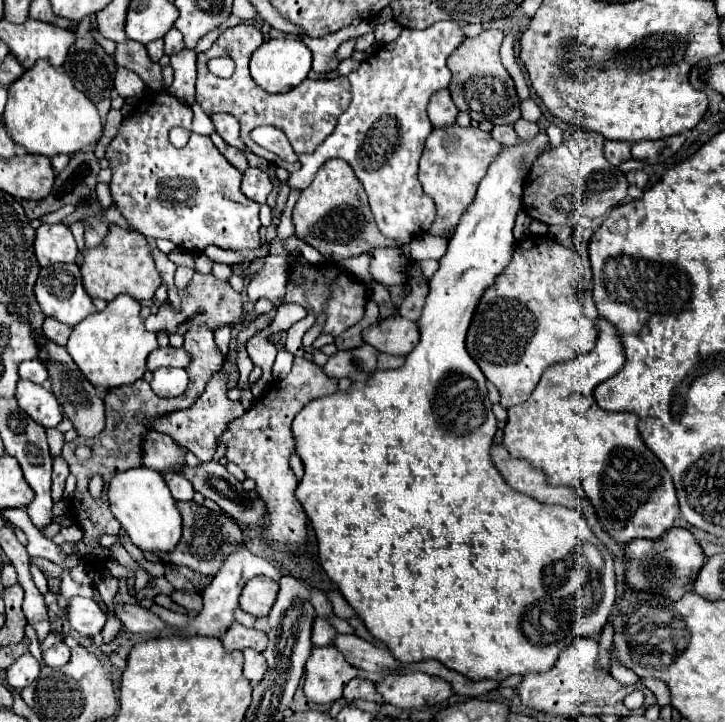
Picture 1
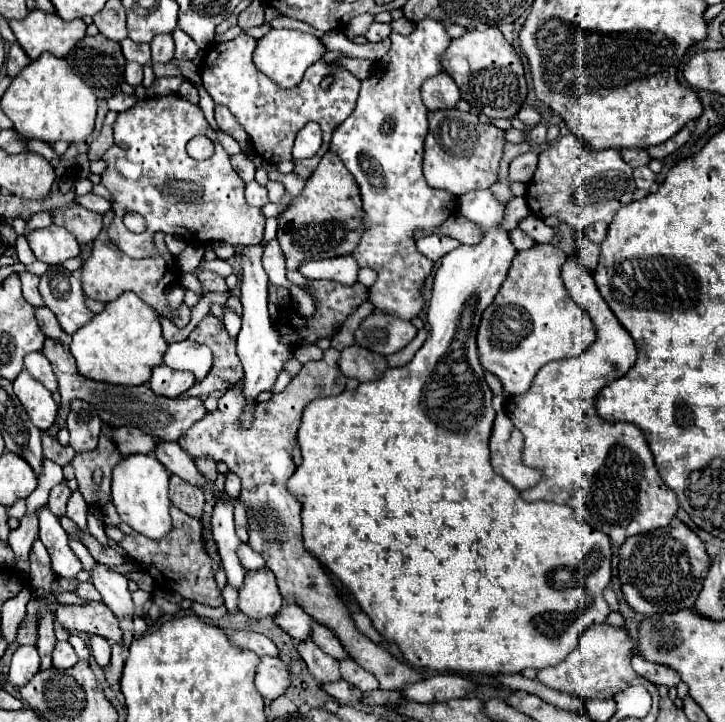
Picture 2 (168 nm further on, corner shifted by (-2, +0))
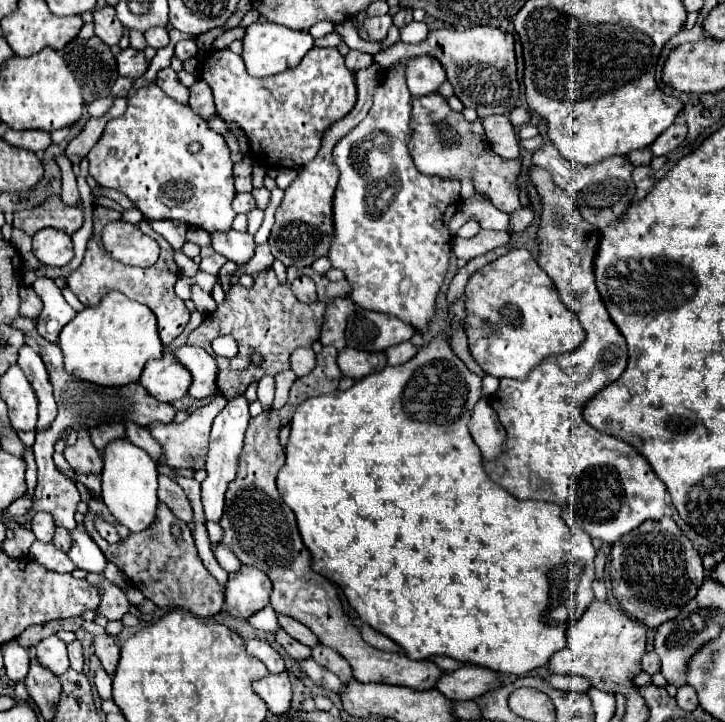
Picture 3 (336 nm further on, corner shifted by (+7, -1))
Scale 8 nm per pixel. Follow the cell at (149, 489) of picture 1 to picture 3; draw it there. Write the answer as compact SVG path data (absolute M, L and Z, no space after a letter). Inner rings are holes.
M115 440L103 452L103 472L101 472L101 496L115 520L127 526L131 532L141 532L149 528L157 516L157 464L151 456L131 444L129 440Z

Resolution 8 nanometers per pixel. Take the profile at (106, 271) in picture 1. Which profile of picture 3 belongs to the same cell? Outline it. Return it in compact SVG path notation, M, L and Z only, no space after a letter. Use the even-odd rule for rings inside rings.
M95 206L95 210L93 210L93 236L91 236L91 240L87 244L87 252L85 252L85 258L83 258L81 266L67 278L67 286L85 306L99 304L99 300L111 290L119 290L127 298L149 306L153 310L153 314L157 316L161 342L167 346L177 334L183 332L185 324L189 322L187 306L173 292L173 286L175 286L175 282L179 278L179 268L177 268L175 260L173 260L173 248L171 248L171 244L165 238L161 238L157 234L157 242L161 244L161 256L159 256L159 260L153 266L135 268L135 266L125 266L121 262L115 262L111 256L107 256L107 252L105 252L105 248L101 244L101 234L108 222L121 219L121 214L117 210Z

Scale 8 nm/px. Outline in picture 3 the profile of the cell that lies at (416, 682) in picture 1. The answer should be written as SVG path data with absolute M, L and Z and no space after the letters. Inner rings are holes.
M463 666L451 674L443 674L435 684L435 688L451 700L475 700L497 686L499 676L481 666Z

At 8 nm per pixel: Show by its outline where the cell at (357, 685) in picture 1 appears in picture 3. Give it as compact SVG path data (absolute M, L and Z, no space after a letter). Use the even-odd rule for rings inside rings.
M319 644L317 648L313 648L313 660L317 664L321 664L323 668L331 670L333 674L337 674L341 678L341 682L351 682L353 680L353 672L351 672L351 666L337 654L333 652L331 648L325 648L323 644Z

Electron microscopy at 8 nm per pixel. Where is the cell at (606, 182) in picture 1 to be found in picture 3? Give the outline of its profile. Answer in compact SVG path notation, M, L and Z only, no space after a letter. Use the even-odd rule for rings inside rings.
M543 146L533 154L533 164L539 168L545 168L553 176L555 186L573 198L583 220L599 230L605 228L607 224L617 222L623 216L627 204L633 202L635 198L635 184L631 180L633 164L629 164L625 156L611 156L611 158L605 158L603 162L583 166L561 156L561 152L555 146Z

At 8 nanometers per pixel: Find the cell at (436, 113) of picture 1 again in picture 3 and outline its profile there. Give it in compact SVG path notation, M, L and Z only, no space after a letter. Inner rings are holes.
M421 56L421 58L409 60L407 86L409 86L411 96L435 94L435 92L439 92L439 88L445 80L447 80L445 70L431 56Z

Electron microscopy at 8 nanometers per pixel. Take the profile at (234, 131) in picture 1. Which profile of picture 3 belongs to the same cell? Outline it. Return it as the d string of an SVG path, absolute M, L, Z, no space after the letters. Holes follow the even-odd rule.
M197 80L189 90L191 90L191 96L189 96L191 110L195 114L199 114L203 120L213 118L215 116L215 102L213 102L211 88L203 80Z

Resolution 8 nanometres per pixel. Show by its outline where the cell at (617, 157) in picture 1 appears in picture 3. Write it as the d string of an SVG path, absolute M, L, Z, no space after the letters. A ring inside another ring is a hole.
M643 148L643 150L633 150L627 154L627 160L633 164L633 166L649 166L653 158L653 152L649 152L649 148Z

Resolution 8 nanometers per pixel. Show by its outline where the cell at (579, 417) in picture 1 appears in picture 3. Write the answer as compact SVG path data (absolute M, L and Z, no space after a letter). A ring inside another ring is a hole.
M533 166L531 180L543 204L537 262L553 280L565 306L579 316L587 336L573 352L543 360L525 382L501 380L497 392L489 396L489 404L507 430L505 456L483 466L487 476L511 496L555 502L563 506L563 518L571 528L581 528L591 538L613 544L645 520L663 518L667 488L631 444L597 432L581 418L585 403L627 368L627 344L595 288L593 260L599 230L581 220L573 200L559 192L549 180L549 172Z

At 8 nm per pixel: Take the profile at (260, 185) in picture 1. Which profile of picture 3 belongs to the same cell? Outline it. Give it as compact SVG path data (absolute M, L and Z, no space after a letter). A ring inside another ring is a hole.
M237 194L237 196L235 196L235 200L233 200L233 210L235 210L235 212L247 214L247 212L251 212L253 208L255 208L255 200L253 200L251 194Z

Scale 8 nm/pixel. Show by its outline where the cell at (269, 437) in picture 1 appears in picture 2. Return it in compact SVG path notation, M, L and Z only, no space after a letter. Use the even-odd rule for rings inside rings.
M334 349L326 351L326 359L306 363L298 377L290 381L290 385L274 395L268 403L256 405L256 419L250 429L240 429L236 425L238 415L242 413L244 399L242 393L232 387L218 399L218 409L206 415L188 430L184 431L178 445L190 455L190 459L208 457L216 463L226 463L228 471L236 473L242 481L242 489L238 499L244 503L248 515L248 545L260 553L266 561L266 567L276 575L278 589L282 597L292 597L298 607L302 607L316 623L330 627L334 635L340 639L346 653L364 669L372 671L380 683L380 689L402 691L406 685L422 679L422 673L414 667L392 657L382 645L372 643L366 635L356 628L348 607L338 597L330 577L322 569L322 565L304 549L302 541L302 521L300 521L300 503L294 495L288 493L286 481L292 477L296 465L292 461L294 437L300 427L302 409L318 399L338 395L346 387L346 377L338 367L340 353Z

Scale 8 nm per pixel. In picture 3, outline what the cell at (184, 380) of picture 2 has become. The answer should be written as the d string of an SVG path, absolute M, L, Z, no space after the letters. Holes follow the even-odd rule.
M165 352L161 360L149 360L145 364L139 384L159 402L173 402L187 394L191 374L173 360L171 352Z

